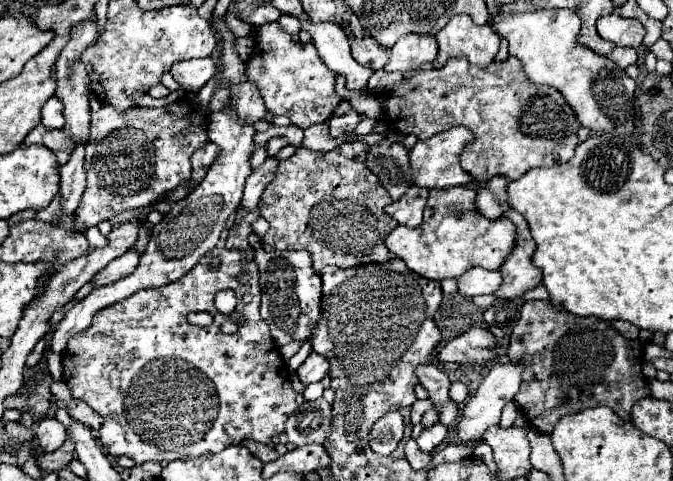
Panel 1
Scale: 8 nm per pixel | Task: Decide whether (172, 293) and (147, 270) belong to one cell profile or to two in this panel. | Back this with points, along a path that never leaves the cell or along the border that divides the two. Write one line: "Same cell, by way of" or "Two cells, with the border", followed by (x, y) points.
Two cells, with the border (133, 295), (143, 289), (161, 288), (164, 284), (176, 282), (176, 280), (180, 280), (189, 271)

